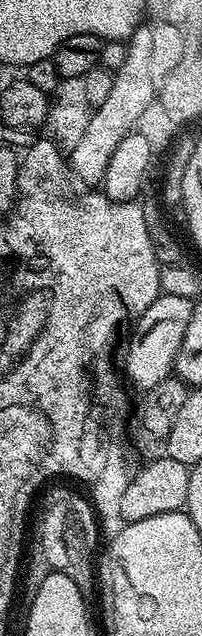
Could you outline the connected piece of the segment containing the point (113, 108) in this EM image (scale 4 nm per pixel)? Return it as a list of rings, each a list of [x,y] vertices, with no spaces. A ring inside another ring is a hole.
[[[140,24],[135,30],[135,34],[126,42],[125,63],[122,63],[119,71],[114,74],[112,90],[106,96],[105,103],[93,109],[85,133],[70,146],[71,171],[88,187],[102,182],[105,167],[109,167],[109,159],[113,159],[113,151],[117,151],[121,139],[132,133],[145,109],[157,101],[157,65],[153,60],[154,38],[155,30],[150,24]]]

